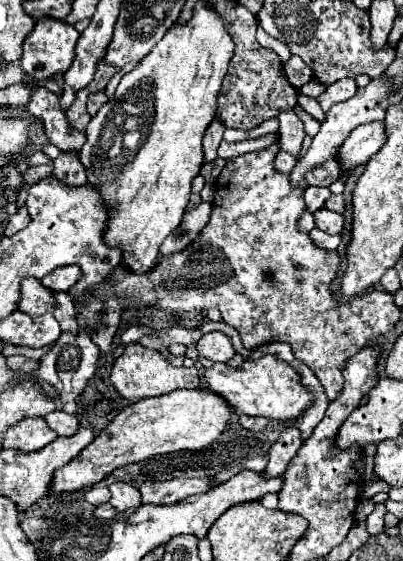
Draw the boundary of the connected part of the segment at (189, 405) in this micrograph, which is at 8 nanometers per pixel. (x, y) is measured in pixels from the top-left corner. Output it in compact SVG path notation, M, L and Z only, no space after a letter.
M181 389L169 395L137 401L125 407L69 465L55 471L51 491L59 495L91 487L103 481L103 477L107 477L113 469L155 455L173 451L201 451L219 439L229 419L231 411L227 399L211 389Z

